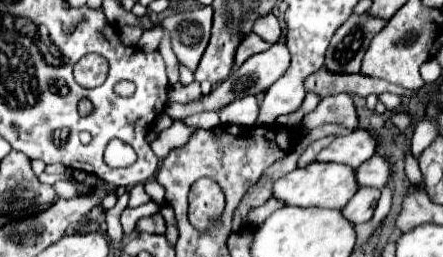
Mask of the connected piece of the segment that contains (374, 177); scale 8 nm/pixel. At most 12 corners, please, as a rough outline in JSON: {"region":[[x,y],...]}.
{"region":[[370,157],[356,169],[360,185],[382,189],[388,183],[388,159]]}

